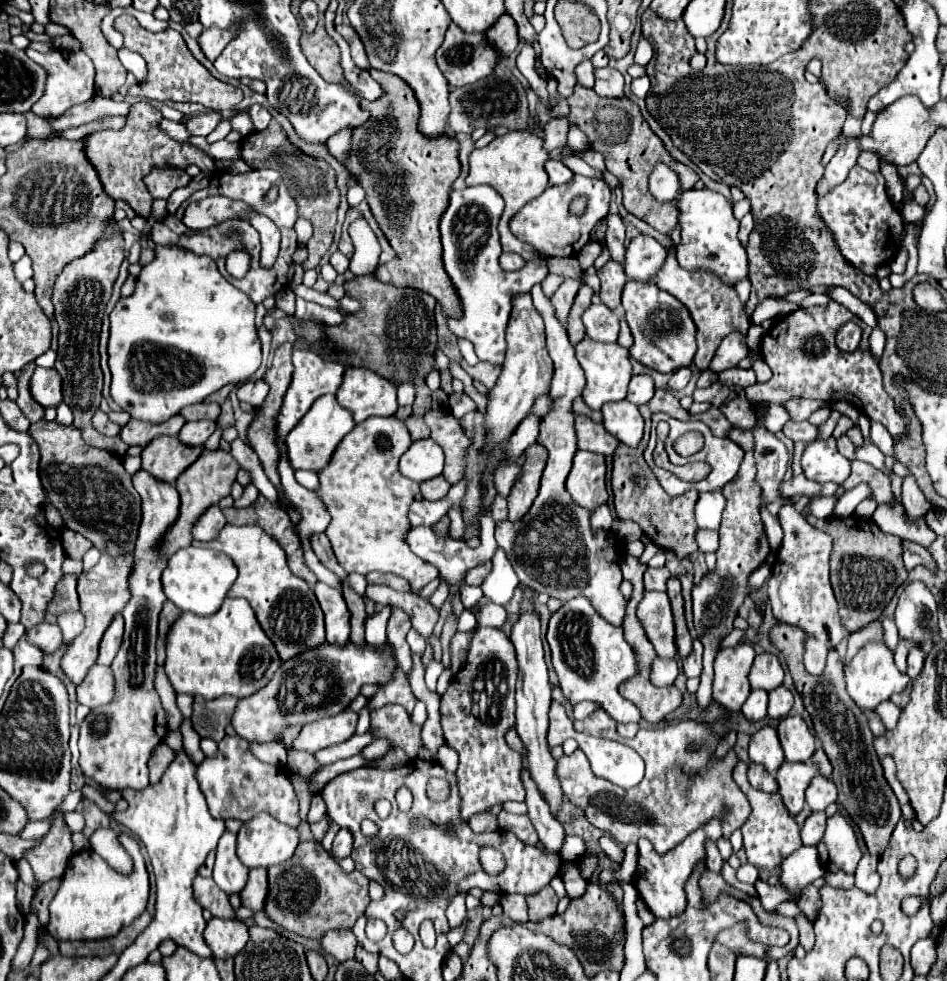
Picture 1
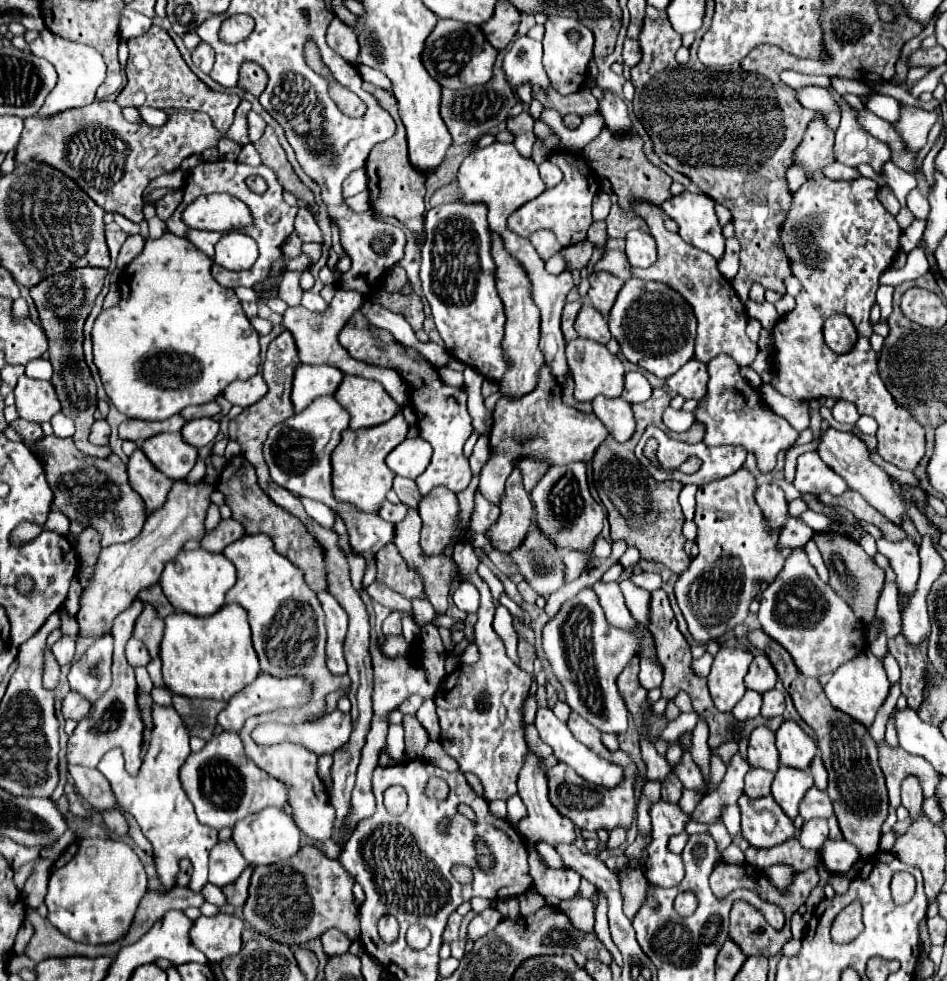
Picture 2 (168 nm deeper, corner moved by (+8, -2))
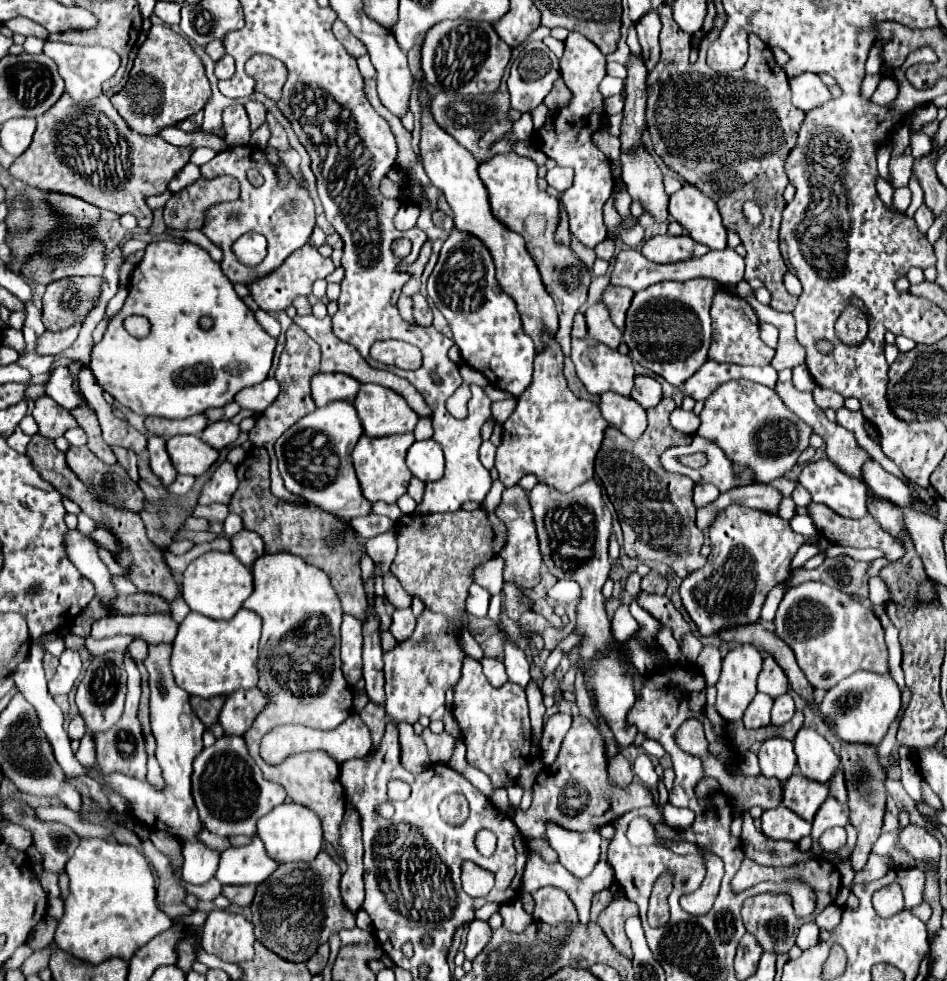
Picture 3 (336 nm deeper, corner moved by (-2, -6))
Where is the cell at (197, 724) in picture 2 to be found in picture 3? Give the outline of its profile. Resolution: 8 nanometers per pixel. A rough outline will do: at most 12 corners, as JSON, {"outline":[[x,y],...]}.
{"outline":[[192,696],[192,710],[206,726],[218,722],[224,696]]}

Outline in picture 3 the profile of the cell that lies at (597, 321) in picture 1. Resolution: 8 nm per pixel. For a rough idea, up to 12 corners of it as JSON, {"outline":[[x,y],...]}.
{"outline":[[600,300],[586,312],[588,336],[618,348],[622,332]]}

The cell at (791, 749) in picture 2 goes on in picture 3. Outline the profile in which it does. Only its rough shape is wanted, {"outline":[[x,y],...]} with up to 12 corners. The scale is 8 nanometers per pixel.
{"outline":[[812,728],[796,734],[800,774],[828,782],[840,768],[838,754]]}

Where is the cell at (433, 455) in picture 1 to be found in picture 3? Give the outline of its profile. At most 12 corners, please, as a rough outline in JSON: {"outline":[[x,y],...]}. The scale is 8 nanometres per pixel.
{"outline":[[436,440],[414,442],[406,464],[422,482],[440,480],[444,456]]}

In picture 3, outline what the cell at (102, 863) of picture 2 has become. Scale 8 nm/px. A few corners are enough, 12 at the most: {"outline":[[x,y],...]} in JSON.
{"outline":[[82,838],[54,942],[130,960],[172,928],[148,860]]}

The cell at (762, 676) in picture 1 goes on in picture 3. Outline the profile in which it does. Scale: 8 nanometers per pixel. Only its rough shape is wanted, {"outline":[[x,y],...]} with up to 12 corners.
{"outline":[[766,656],[758,692],[770,698],[786,694],[788,678],[772,656]]}

